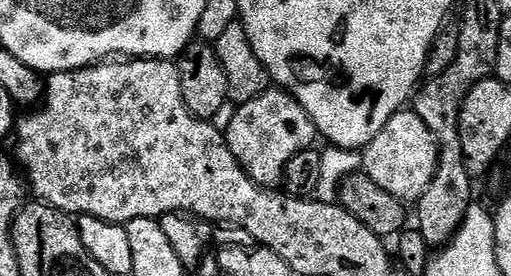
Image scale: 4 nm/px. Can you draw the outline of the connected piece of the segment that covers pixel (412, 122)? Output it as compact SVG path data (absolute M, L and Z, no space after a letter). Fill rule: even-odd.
M395 113L378 131L376 138L363 150L363 168L367 176L381 181L394 195L418 199L434 179L438 158L442 152L437 134L416 113ZM437 145L437 146L436 146Z

